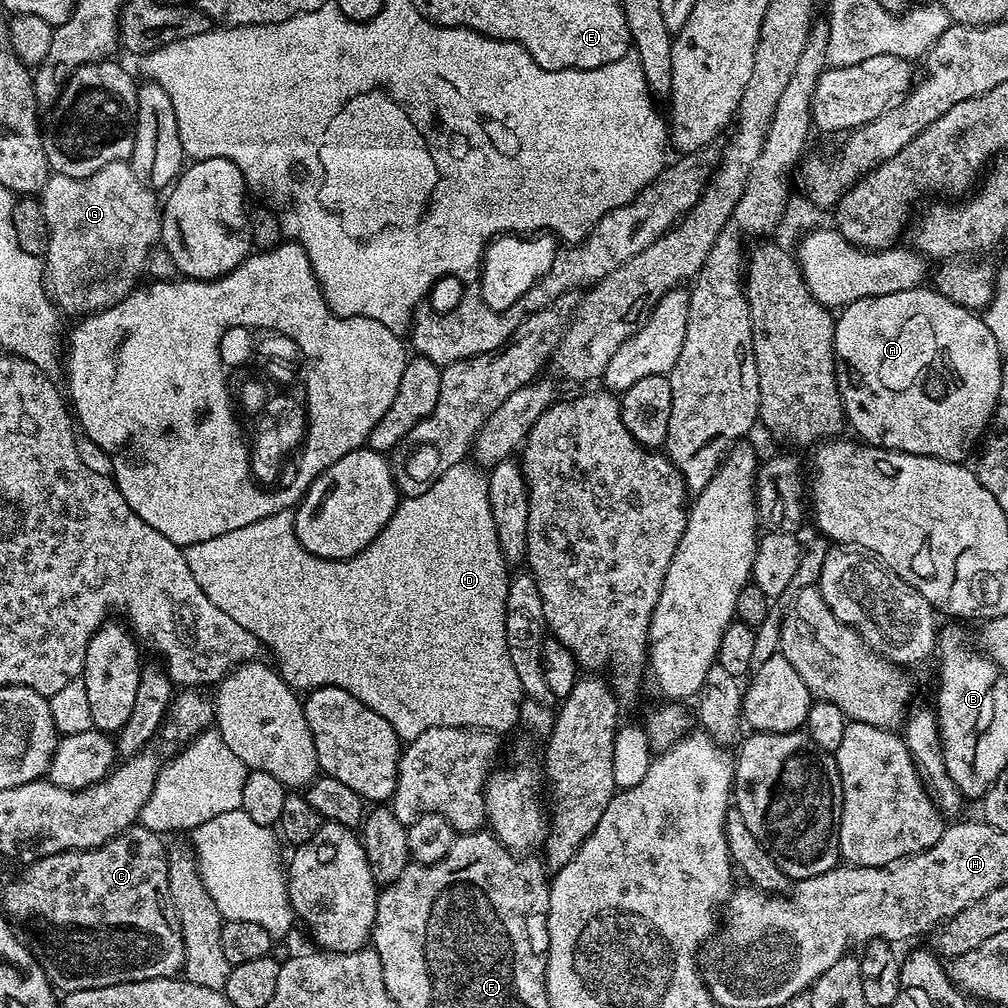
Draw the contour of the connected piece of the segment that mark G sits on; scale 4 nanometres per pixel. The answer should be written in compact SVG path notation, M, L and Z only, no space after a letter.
M121 162L111 164L102 170L95 172L92 176L86 178L70 178L59 174L49 175L42 195L39 197L42 210L46 214L48 223L48 255L46 257L46 267L44 270L44 287L48 290L48 298L61 313L75 318L91 316L93 312L102 312L106 308L114 307L118 302L122 302L131 292L137 291L138 283L136 279L145 275L148 266L148 257L152 250L161 243L162 240L162 208L156 204L157 193L145 181L137 178L132 169L131 163Z

